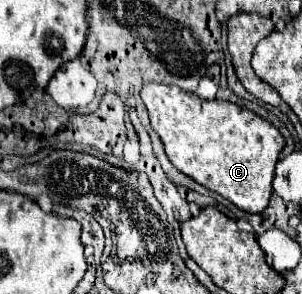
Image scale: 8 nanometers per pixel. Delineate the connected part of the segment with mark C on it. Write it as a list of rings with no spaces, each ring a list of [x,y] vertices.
[[[145,84],[141,100],[149,110],[151,126],[159,134],[167,158],[177,170],[245,212],[259,214],[269,204],[275,164],[285,146],[281,132],[271,122],[233,102],[201,100],[197,94],[167,84]]]

